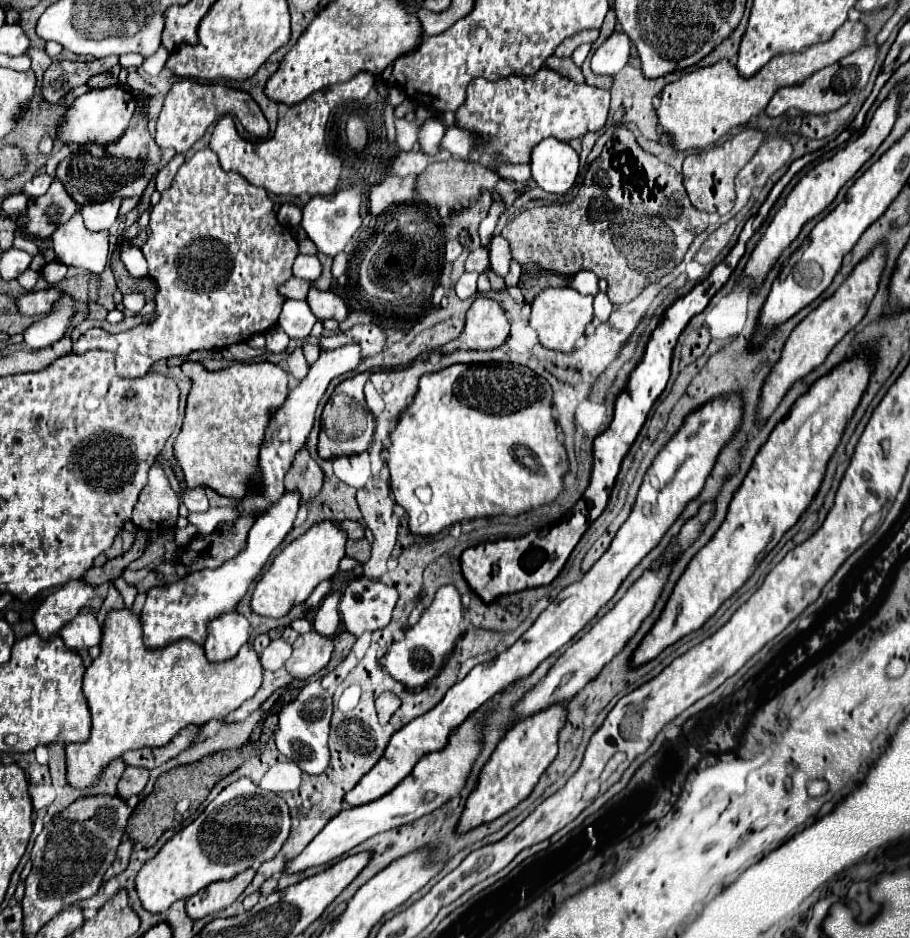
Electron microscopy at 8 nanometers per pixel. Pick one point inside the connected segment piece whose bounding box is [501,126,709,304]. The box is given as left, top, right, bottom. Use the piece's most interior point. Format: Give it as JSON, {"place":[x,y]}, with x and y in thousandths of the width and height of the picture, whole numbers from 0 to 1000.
{"place":[695,238]}

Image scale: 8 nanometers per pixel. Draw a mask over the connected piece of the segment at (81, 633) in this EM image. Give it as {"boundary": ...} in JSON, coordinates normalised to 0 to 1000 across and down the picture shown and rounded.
{"boundary":[[[89,652],[82,657],[69,672],[67,680],[74,691],[87,695],[87,693],[98,693],[102,689],[111,687],[111,670],[104,661],[104,655]]]}

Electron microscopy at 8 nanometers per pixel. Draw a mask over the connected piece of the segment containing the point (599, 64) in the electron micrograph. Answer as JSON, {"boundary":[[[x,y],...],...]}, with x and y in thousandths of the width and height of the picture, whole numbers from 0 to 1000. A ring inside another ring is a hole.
{"boundary":[[[674,34],[649,62],[649,75],[654,79],[669,79],[676,81],[682,77],[691,64],[693,45],[685,34]]]}

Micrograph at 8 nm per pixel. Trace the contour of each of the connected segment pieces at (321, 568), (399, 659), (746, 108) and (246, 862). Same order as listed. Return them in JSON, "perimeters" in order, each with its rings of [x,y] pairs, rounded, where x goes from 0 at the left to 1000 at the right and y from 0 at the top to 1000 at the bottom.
{"perimeters":[[[[364,554],[348,557],[342,565],[337,565],[331,574],[322,576],[302,593],[300,601],[280,625],[276,648],[287,657],[309,659],[318,652],[320,646],[333,644],[351,620],[366,616],[366,612],[373,608],[373,599],[379,593],[379,580],[381,567],[373,563],[370,557]]],[[[485,625],[480,629],[474,646],[465,652],[463,661],[445,674],[443,682],[432,684],[430,693],[421,701],[421,710],[445,733],[456,736],[460,731],[467,731],[471,725],[476,725],[480,721],[491,697],[498,693],[498,689],[507,676],[509,676],[507,635],[500,625]]],[[[931,21],[907,47],[896,47],[876,58],[856,58],[823,85],[812,81],[810,72],[799,64],[753,79],[729,94],[726,113],[722,115],[724,134],[742,149],[744,160],[779,156],[788,151],[792,145],[797,145],[803,136],[821,132],[825,124],[838,119],[856,94],[880,90],[893,77],[915,66],[922,66],[924,62],[937,58],[937,53],[951,49],[951,36],[953,28],[948,23]]],[[[274,829],[258,832],[256,836],[245,840],[243,846],[234,855],[230,855],[230,859],[208,881],[203,881],[199,887],[195,887],[190,893],[186,893],[181,898],[181,902],[175,906],[175,910],[170,915],[166,915],[153,928],[151,951],[153,951],[157,968],[162,972],[175,974],[177,970],[184,970],[190,962],[205,959],[212,953],[219,953],[221,949],[225,949],[225,945],[230,945],[234,940],[258,936],[267,928],[276,925],[280,921],[280,917],[285,917],[285,919],[298,917],[309,906],[318,887],[320,887],[320,868],[318,868],[315,855],[309,849],[287,842]]]]}

